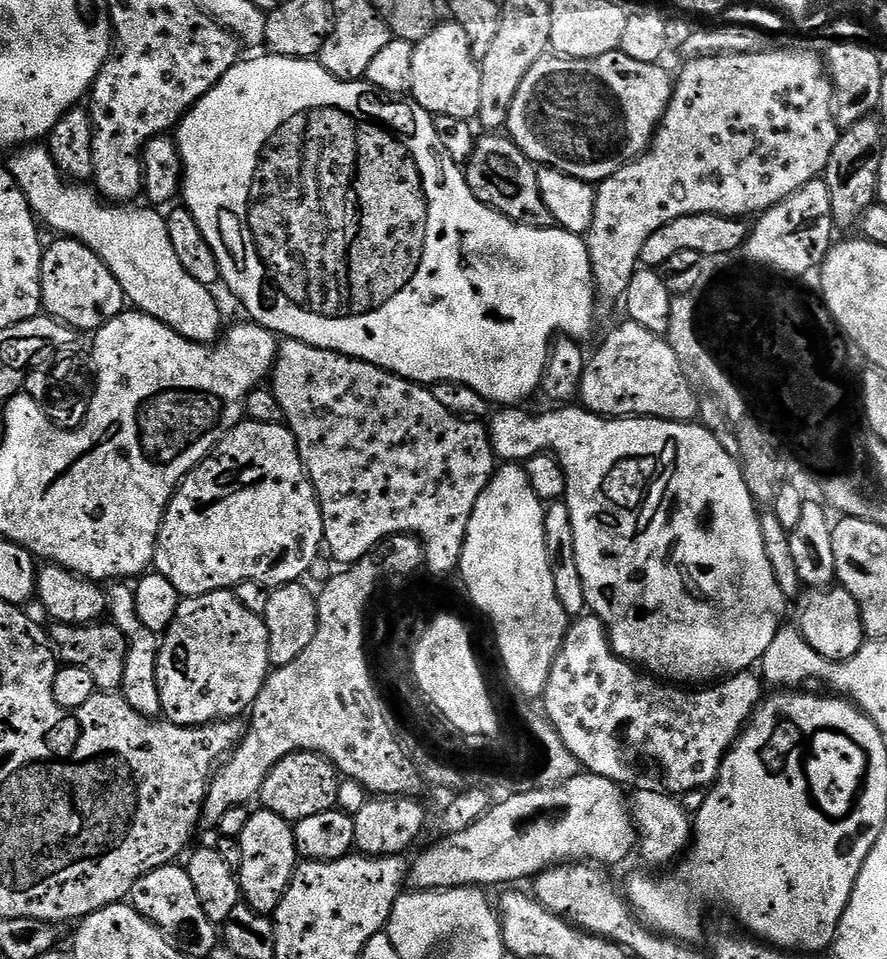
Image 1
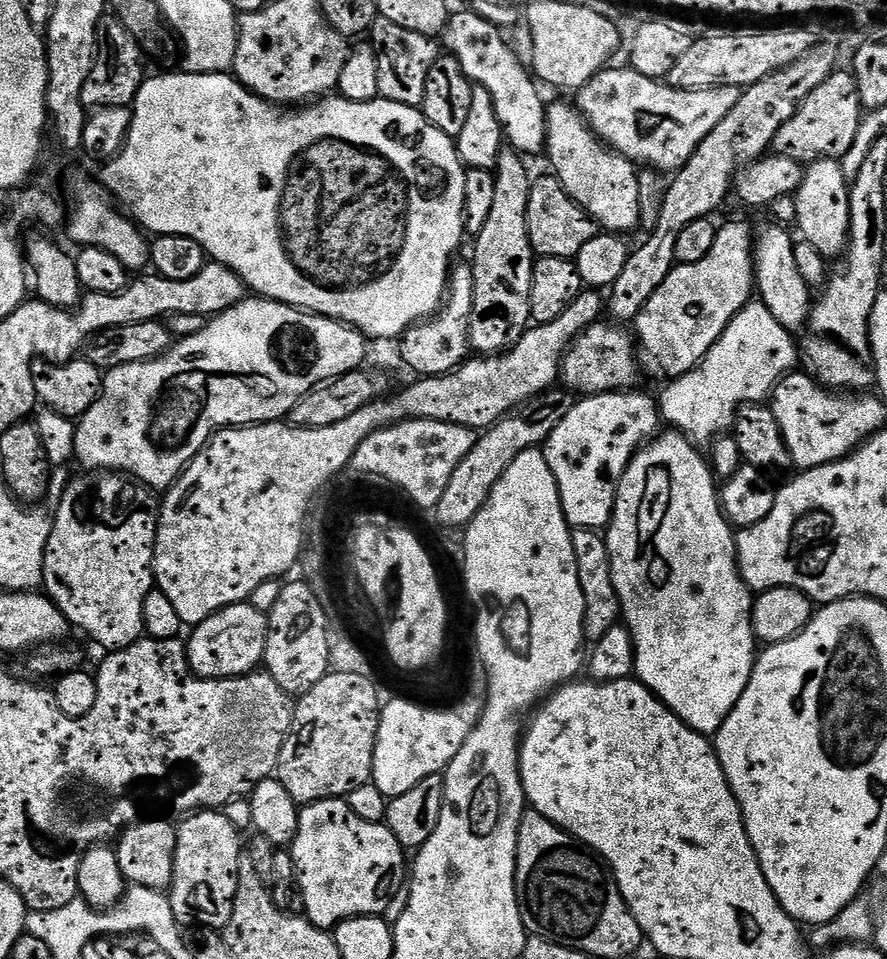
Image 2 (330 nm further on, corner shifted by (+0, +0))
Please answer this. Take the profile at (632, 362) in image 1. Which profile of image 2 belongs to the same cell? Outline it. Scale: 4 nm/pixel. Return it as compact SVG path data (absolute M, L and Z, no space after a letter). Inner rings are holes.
M597 322L587 328L565 352L562 361L562 384L567 391L581 397L600 392L627 392L637 387L640 364L636 361L638 344L627 327L615 323ZM616 327L616 328L615 328ZM580 392L580 393L579 393Z

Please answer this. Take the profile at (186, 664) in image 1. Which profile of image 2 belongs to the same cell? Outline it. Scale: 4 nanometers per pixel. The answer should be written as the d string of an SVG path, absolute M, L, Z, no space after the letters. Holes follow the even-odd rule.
M249 602L231 604L228 608L206 618L201 624L195 625L191 632L192 637L187 637L186 647L193 672L204 680L228 680L231 676L247 676L261 667L268 637L268 617Z

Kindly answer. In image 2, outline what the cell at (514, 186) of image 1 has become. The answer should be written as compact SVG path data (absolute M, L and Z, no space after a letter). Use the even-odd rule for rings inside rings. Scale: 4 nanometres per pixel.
M555 175L536 176L532 181L530 202L526 210L526 230L530 238L530 246L537 257L553 256L554 258L573 259L580 253L582 246L590 242L590 238L598 235L598 225L587 212L583 212L566 194Z

